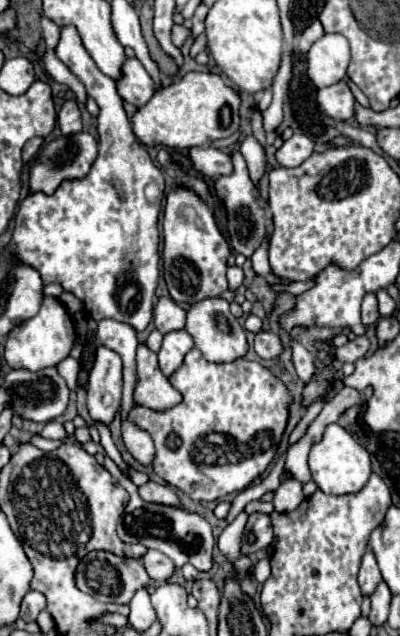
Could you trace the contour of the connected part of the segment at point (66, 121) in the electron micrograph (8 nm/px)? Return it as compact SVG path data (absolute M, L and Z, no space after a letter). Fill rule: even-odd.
M67 100L57 116L57 126L63 136L71 136L81 132L81 112L75 100Z

